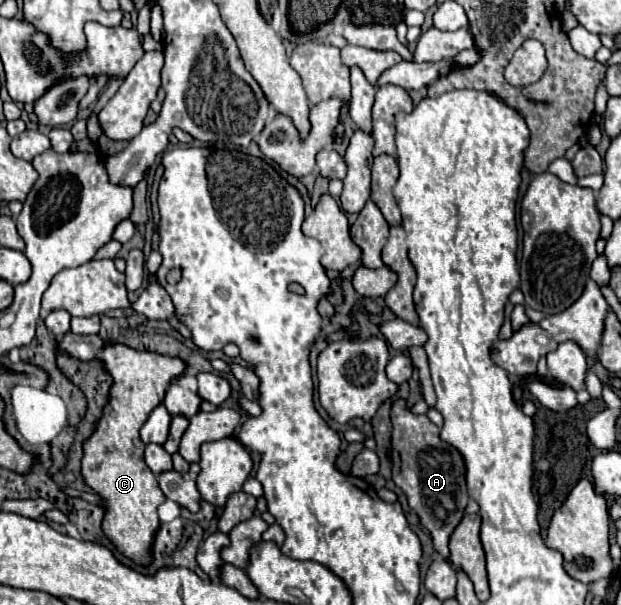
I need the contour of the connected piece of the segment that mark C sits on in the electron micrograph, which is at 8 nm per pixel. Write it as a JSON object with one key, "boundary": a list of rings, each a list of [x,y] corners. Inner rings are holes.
{"boundary":[[[67,332],[57,342],[57,350],[59,352],[67,352],[69,356],[85,360],[85,362],[99,360],[99,362],[103,362],[105,372],[113,378],[113,384],[109,388],[109,402],[103,408],[103,416],[101,416],[101,420],[97,420],[95,432],[89,438],[85,438],[85,442],[83,442],[81,474],[83,474],[85,484],[91,486],[105,502],[105,516],[103,516],[103,524],[101,524],[105,536],[117,546],[117,550],[121,554],[125,554],[133,562],[147,564],[149,562],[149,548],[151,548],[151,542],[153,542],[153,534],[159,528],[157,506],[165,500],[165,496],[159,490],[159,484],[157,484],[153,472],[149,470],[149,466],[143,462],[143,468],[141,468],[141,448],[145,450],[145,444],[141,444],[139,428],[149,418],[149,414],[163,402],[167,388],[177,378],[181,378],[181,374],[187,368],[187,362],[181,360],[179,356],[163,356],[163,354],[157,354],[157,352],[139,352],[139,350],[135,350],[131,346],[121,344],[121,342],[107,342],[99,334],[79,336],[79,334]]]}

